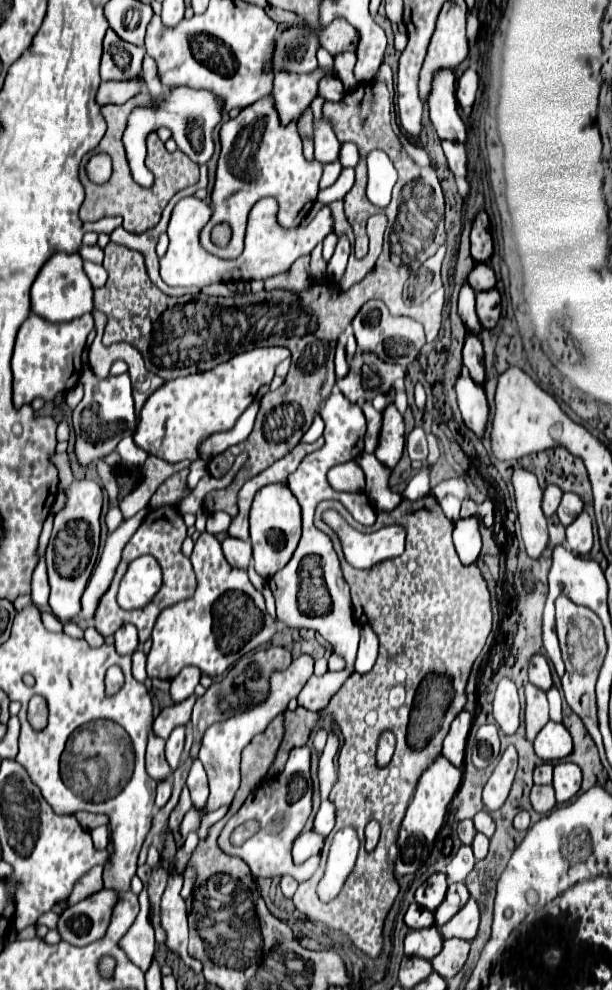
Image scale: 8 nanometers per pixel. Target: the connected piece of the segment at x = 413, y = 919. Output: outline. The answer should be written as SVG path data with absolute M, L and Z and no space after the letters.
M412 903L412 905L408 907L404 921L406 921L406 925L408 925L410 929L424 929L424 927L434 925L434 921L432 921L432 911L428 911L428 909L424 909L424 907L416 905L416 903Z

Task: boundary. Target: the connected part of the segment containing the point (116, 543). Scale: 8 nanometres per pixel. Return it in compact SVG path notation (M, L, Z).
M140 511L134 517L124 519L122 525L114 533L108 535L104 553L102 553L102 557L100 557L100 561L98 561L98 565L96 565L90 581L88 581L88 587L86 587L86 591L81 598L82 613L84 613L86 619L92 619L92 615L96 611L96 605L98 605L98 599L110 587L110 581L114 577L114 571L116 571L116 565L120 561L122 549L128 543L128 539L136 533L136 529L140 527L144 515L146 515L146 511Z

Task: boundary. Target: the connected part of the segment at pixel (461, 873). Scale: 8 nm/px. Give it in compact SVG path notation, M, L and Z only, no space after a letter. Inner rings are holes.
M462 845L458 849L458 853L454 855L454 859L448 863L446 867L446 875L448 875L448 883L456 883L456 881L464 881L468 877L468 873L474 869L474 853L472 847Z

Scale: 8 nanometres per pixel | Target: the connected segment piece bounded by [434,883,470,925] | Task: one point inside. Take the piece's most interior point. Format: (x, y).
(457, 894)

